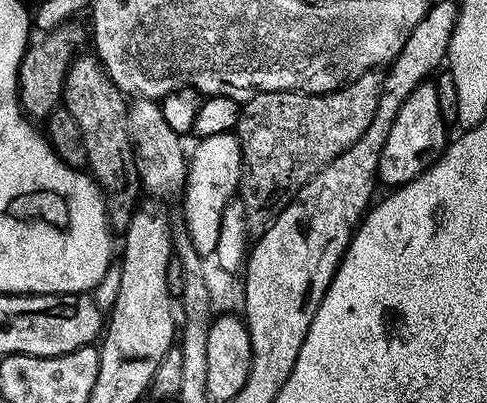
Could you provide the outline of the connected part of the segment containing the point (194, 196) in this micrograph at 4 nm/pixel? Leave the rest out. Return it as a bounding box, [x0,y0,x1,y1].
[183,132,241,259]

